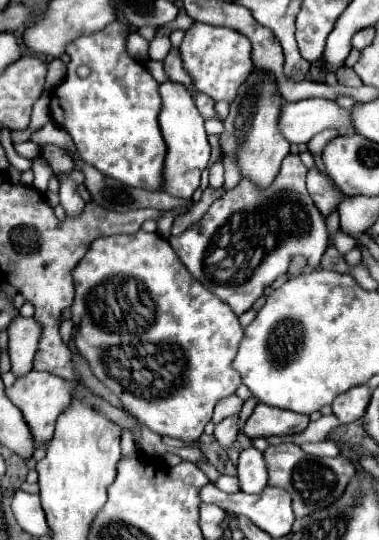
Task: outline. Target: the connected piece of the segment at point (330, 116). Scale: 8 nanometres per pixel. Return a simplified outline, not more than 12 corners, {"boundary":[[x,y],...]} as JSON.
{"boundary":[[332,100],[284,104],[280,130],[308,144],[322,130],[356,134],[352,112]]}

